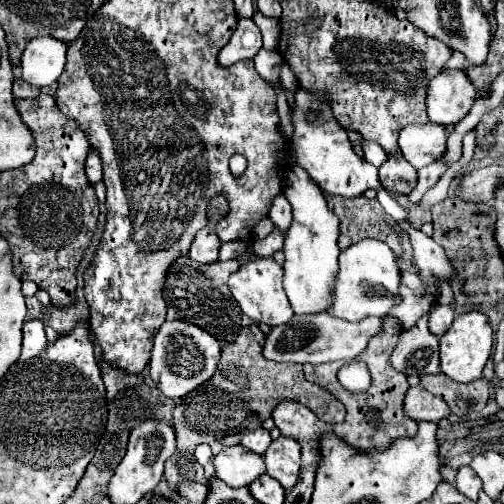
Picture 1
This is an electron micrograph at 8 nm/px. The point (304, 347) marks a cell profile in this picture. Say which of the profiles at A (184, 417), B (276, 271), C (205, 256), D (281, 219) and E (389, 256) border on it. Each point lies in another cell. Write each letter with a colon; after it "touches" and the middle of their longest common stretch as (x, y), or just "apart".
A: touches (271, 360)
B: touches (283, 323)
C: apart
D: apart
E: touches (353, 321)

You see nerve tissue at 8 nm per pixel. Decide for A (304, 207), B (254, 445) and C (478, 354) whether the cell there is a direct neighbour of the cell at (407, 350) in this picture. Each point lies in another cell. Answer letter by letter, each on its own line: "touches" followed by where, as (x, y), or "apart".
A: apart
B: apart
C: touches (439, 356)

